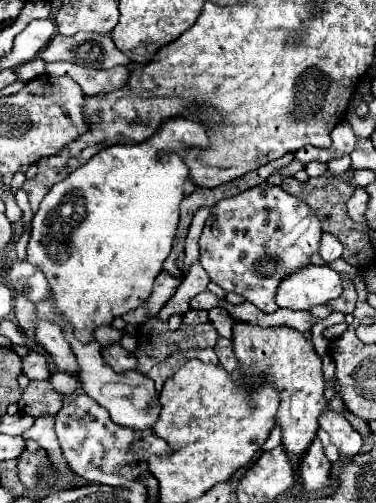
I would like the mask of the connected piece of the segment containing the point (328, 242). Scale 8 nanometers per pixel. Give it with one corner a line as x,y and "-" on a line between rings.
324,234
322,240
320,240
320,256
322,256
322,260
326,264
330,264
336,258
340,258
342,256
342,244
340,244
340,240
336,236
332,236
332,234

